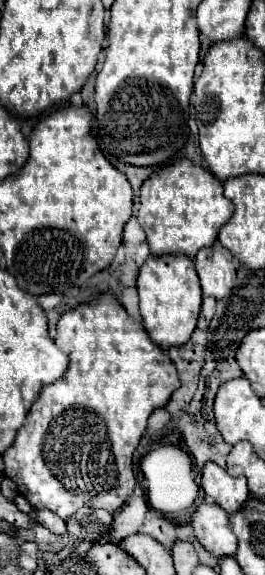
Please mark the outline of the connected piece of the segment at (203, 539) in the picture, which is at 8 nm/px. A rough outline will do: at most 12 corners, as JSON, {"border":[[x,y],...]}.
{"border":[[201,503],[191,521],[215,557],[233,557],[237,537],[219,505]]}

